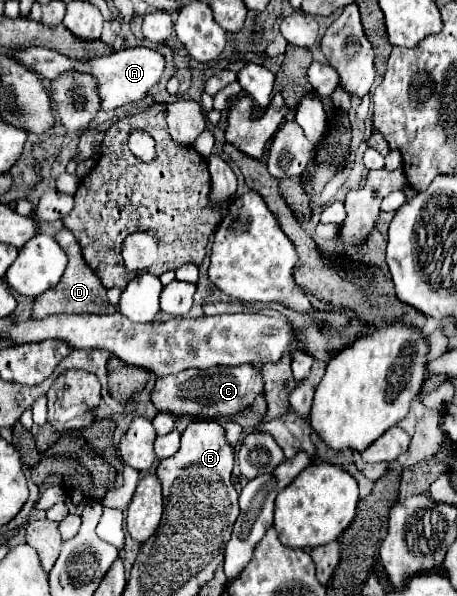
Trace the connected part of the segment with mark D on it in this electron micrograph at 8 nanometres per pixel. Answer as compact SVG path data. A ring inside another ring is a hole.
M67 229L59 231L57 233L57 243L63 247L63 251L67 253L69 257L69 265L65 269L65 275L61 277L59 285L55 285L51 291L43 293L43 297L37 297L35 299L35 305L33 305L33 313L31 317L33 319L41 319L41 317L47 317L47 315L59 315L59 313L115 313L117 309L107 301L107 289L103 287L103 283L99 281L99 277L91 271L91 267L85 265L83 257L81 257L81 249L75 241L75 237L71 233L67 233Z

